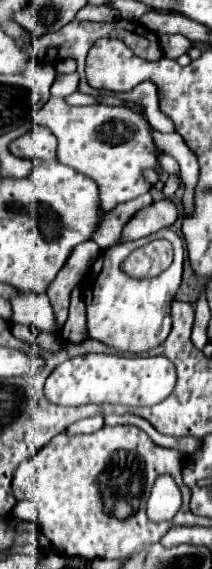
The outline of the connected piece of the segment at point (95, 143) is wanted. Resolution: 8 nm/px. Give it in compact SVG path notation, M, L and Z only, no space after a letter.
M50 98L50 104L38 112L34 124L40 120L44 120L44 126L50 128L58 138L58 160L96 180L102 212L112 210L120 202L150 192L152 186L144 180L142 170L154 168L158 164L158 148L152 142L150 124L146 118L134 114L128 108L66 106L62 98Z

